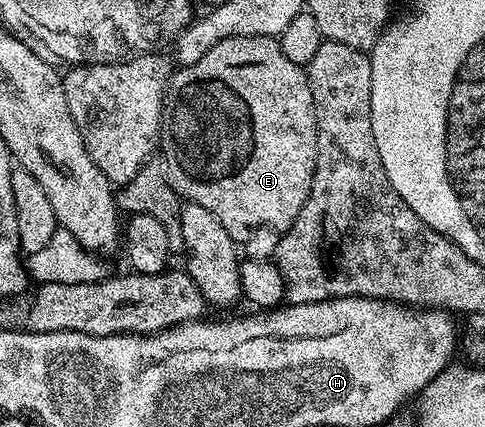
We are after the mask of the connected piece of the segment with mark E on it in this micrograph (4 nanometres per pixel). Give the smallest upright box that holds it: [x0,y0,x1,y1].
[159,37,317,244]

